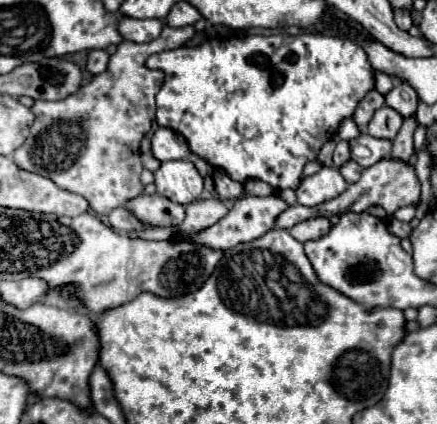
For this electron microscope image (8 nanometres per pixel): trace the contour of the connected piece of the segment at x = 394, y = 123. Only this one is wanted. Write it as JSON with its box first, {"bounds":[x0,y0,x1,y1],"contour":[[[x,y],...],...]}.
{"bounds":[369,105,403,141],"contour":[[[383,105],[375,111],[373,119],[369,121],[369,135],[377,139],[389,139],[393,141],[403,125],[403,117],[397,111],[391,111],[391,107]]]}

